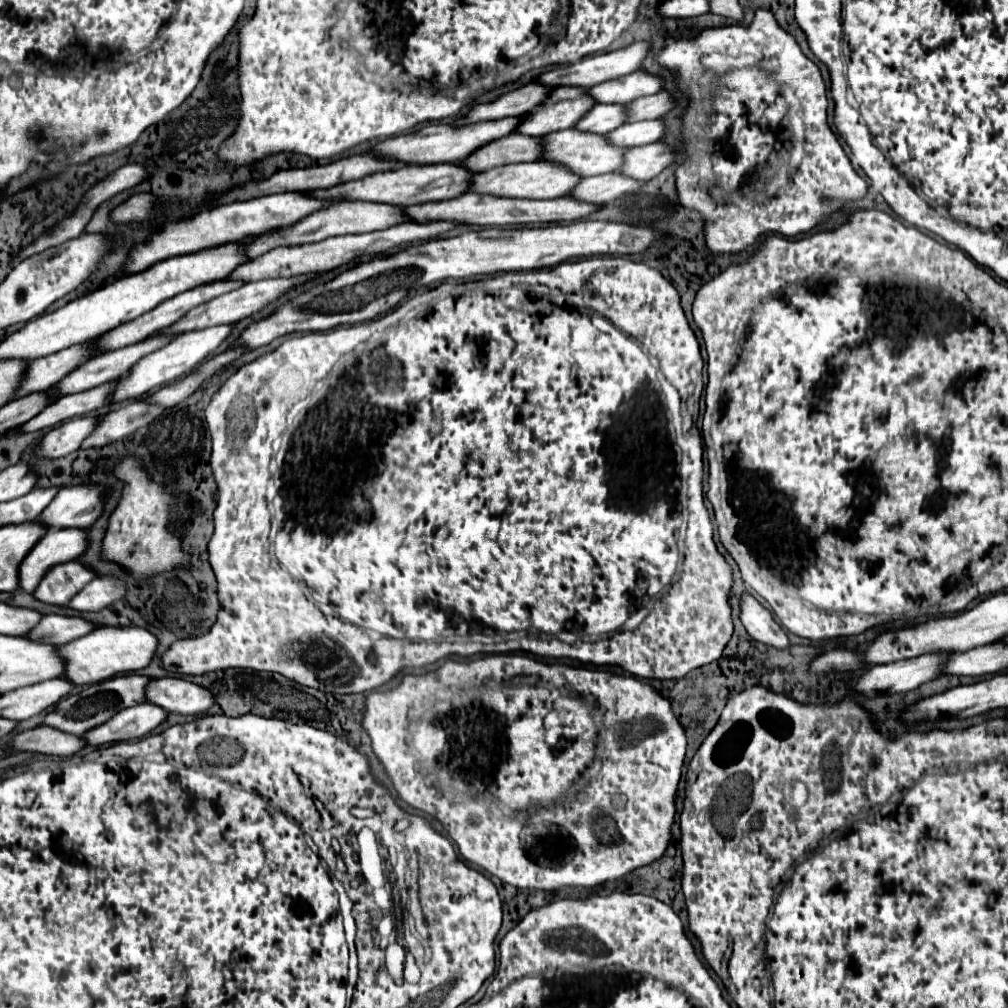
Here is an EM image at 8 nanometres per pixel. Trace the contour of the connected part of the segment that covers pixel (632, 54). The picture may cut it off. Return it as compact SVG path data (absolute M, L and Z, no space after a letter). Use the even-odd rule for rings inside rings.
M636 42L632 46L626 46L626 48L620 48L620 50L614 50L614 52L602 52L602 54L592 54L592 56L586 56L584 60L576 62L576 64L570 64L570 66L558 66L554 70L548 70L540 76L534 78L534 82L546 86L546 88L558 88L558 86L576 86L576 88L590 88L590 86L596 86L596 84L602 84L606 80L614 80L614 78L620 78L624 74L630 74L634 70L638 70L642 66L642 60L648 52L650 44L648 42Z

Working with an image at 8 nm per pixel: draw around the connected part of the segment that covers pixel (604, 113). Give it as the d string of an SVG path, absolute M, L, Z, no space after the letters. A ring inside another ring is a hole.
M594 106L590 108L578 122L576 130L592 132L592 134L606 134L624 124L624 106Z

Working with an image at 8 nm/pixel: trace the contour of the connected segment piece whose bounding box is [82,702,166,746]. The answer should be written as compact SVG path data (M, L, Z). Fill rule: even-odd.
M138 704L126 710L120 710L108 722L90 728L82 734L82 740L88 746L102 746L112 742L136 740L150 734L160 722L166 720L166 712L154 704Z

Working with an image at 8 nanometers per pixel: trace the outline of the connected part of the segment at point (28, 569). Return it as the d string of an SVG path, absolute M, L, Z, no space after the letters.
M76 528L48 530L34 548L24 556L18 568L20 590L32 594L38 588L38 580L56 564L74 560L86 548L86 534Z

